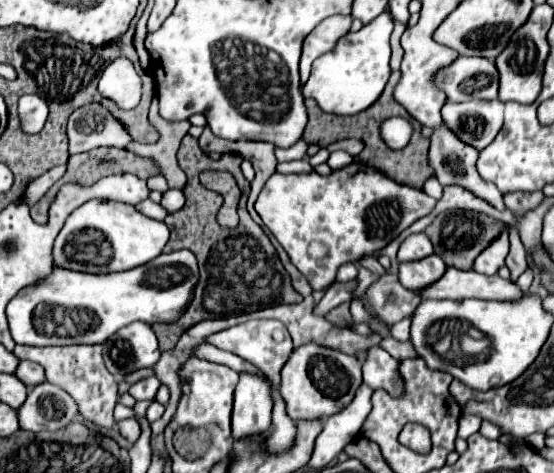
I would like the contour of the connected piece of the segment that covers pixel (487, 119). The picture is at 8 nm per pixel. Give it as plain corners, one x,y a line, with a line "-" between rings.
469,100
469,102
447,102
441,108
443,124
465,144
483,150
491,140
497,136
501,124
503,124
503,102
501,100

